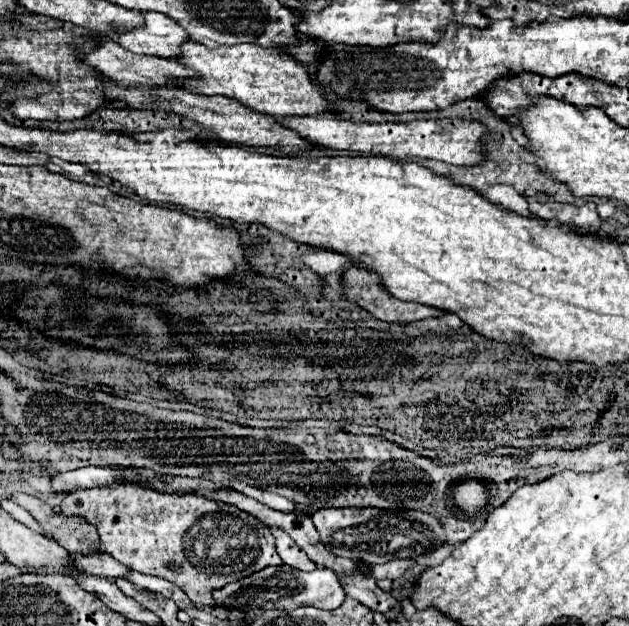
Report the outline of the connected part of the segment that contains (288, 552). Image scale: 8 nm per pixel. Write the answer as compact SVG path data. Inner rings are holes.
M271 527L271 533L275 537L277 543L277 553L283 559L285 565L301 569L301 571L313 571L317 565L313 565L313 561L309 561L309 557L291 541L289 535L285 535L285 531L281 531L279 527Z

